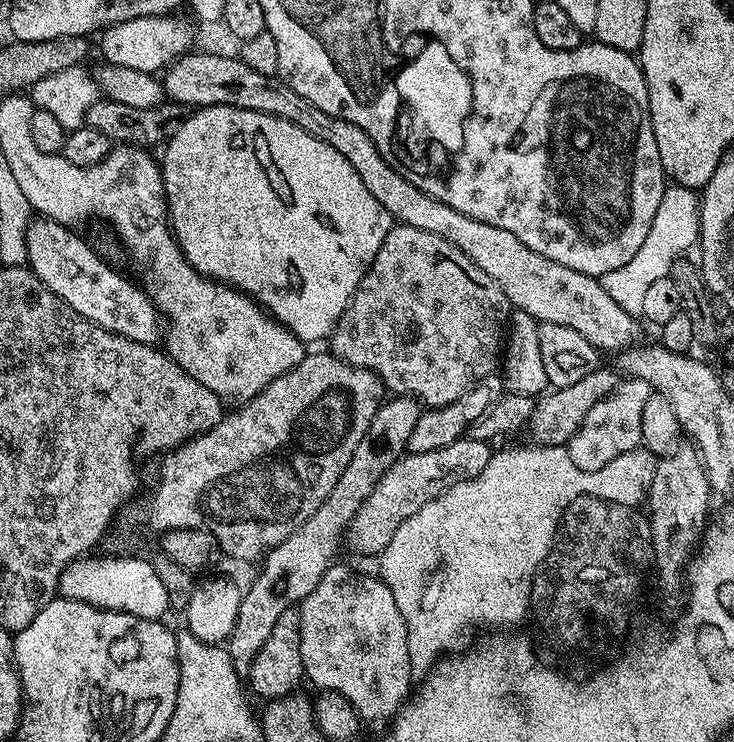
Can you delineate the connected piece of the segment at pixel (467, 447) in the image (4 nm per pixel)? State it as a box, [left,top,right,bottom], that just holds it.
[346,438,493,557]

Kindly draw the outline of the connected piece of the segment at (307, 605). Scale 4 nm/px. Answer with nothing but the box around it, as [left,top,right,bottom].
[298,562,414,725]

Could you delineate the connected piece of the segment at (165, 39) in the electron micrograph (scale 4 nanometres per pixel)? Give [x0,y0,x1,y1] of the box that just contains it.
[98,14,196,74]

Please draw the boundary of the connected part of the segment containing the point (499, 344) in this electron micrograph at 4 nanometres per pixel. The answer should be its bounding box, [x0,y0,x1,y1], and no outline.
[330,224,510,409]

